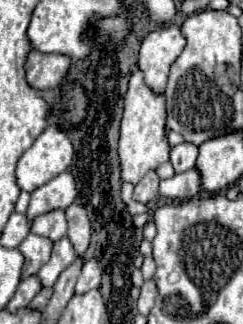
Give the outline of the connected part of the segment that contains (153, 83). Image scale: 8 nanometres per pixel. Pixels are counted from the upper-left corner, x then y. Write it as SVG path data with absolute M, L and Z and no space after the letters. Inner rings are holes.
M165 24L153 32L149 32L145 36L145 40L141 42L141 50L139 50L139 68L145 74L145 82L147 86L155 92L155 94L163 94L165 86L167 86L167 78L169 78L169 68L171 64L179 58L179 54L185 48L185 38L181 34L181 28L177 24Z

